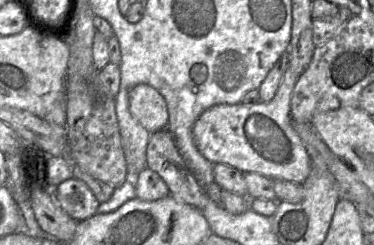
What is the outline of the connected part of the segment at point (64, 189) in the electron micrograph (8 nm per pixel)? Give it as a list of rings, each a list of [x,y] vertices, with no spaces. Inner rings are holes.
[[[67,179],[53,193],[61,208],[77,221],[86,220],[97,213],[100,202],[81,180]]]

